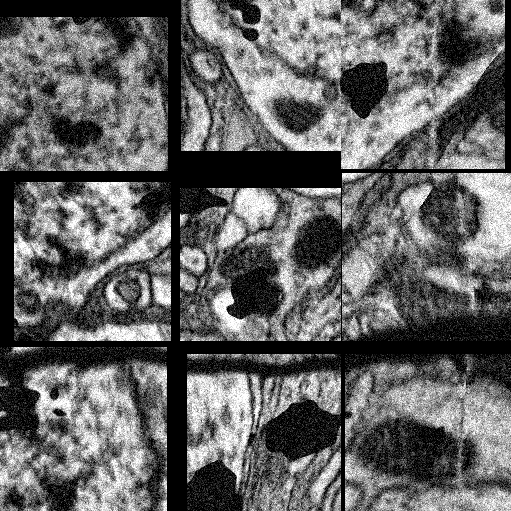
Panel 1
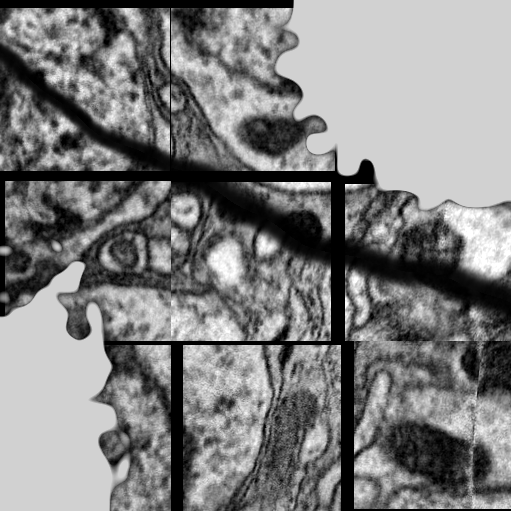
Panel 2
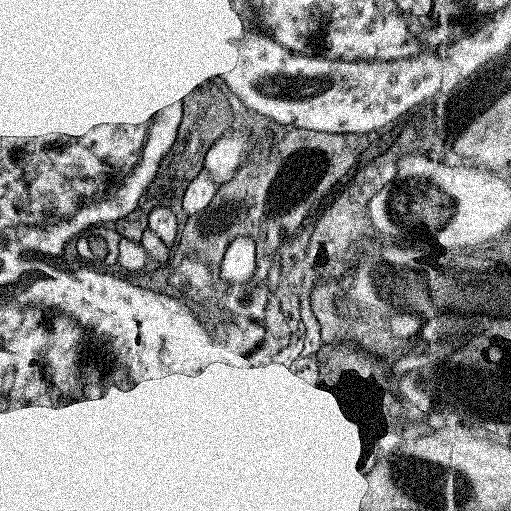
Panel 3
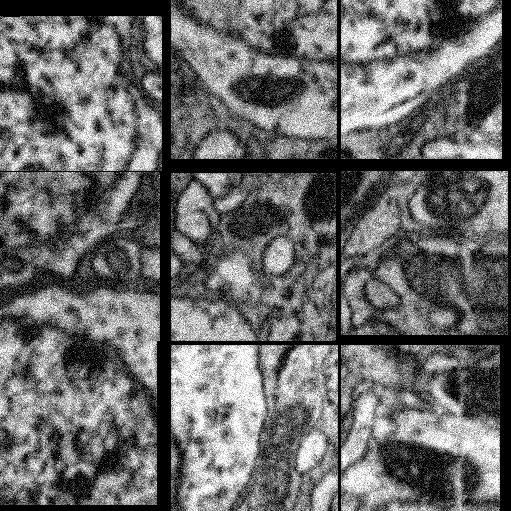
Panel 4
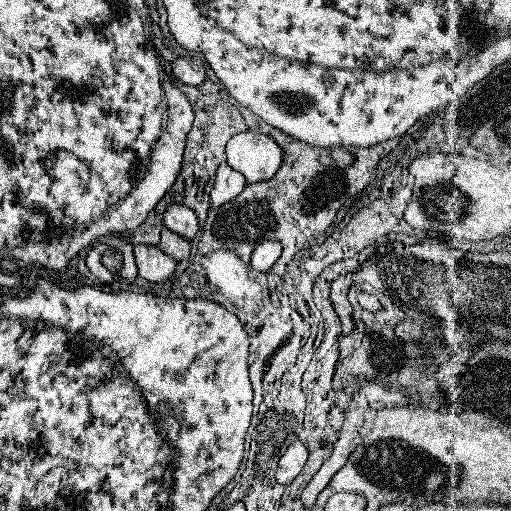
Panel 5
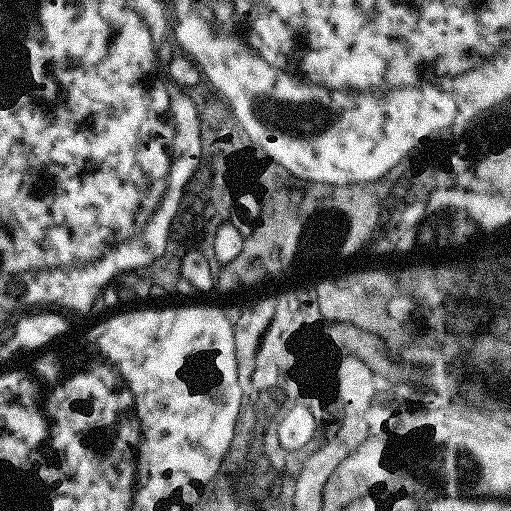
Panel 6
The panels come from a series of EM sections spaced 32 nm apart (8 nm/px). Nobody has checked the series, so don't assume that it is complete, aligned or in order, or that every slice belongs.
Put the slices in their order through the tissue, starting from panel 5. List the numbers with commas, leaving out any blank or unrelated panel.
5, 1, 2, 4, 3, 6

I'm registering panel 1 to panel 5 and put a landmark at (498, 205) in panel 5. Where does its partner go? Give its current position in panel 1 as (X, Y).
(505, 211)

